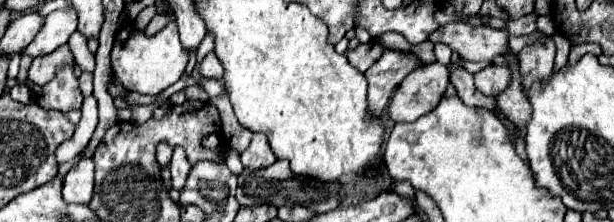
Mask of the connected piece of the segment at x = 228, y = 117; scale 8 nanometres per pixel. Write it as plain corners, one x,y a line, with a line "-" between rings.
226,93
222,97
218,97
218,99
210,99
210,103
214,103
218,107
218,111
220,111
222,133
224,133
228,145
242,153
248,147
248,141
252,139
252,131
246,131
246,129
240,127
238,119
236,119
232,107
230,107
230,101
228,101

